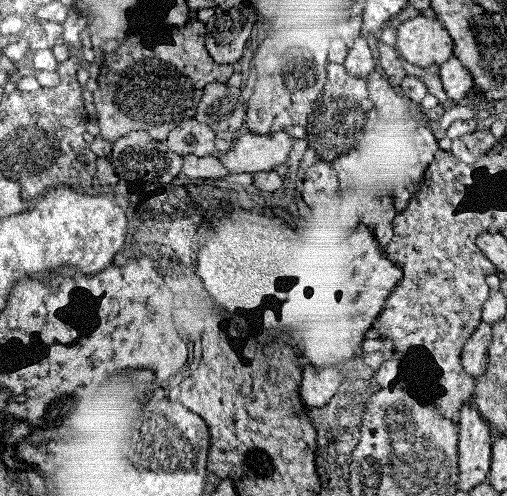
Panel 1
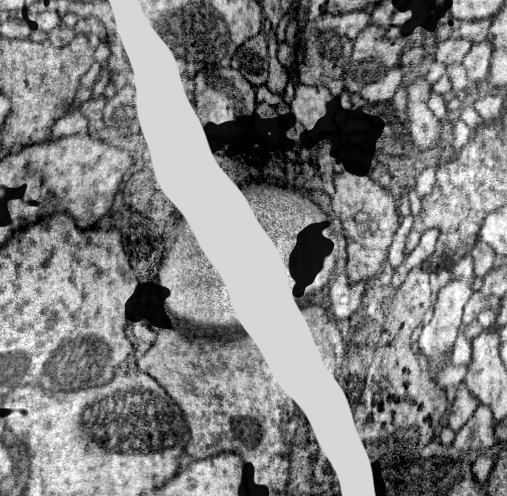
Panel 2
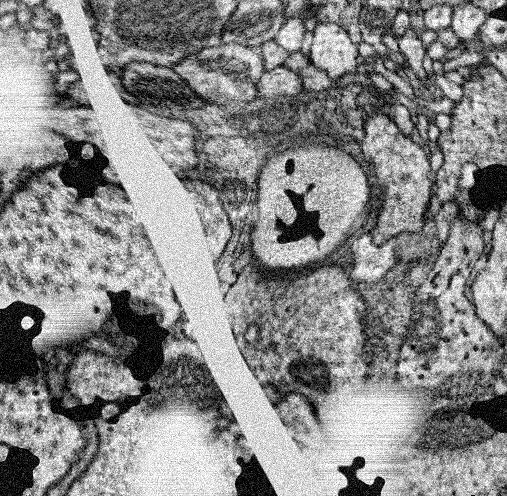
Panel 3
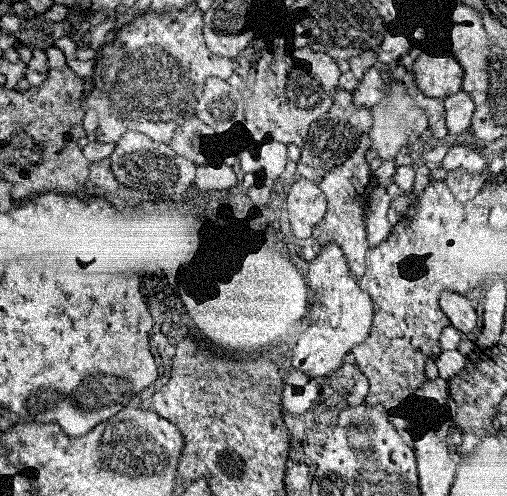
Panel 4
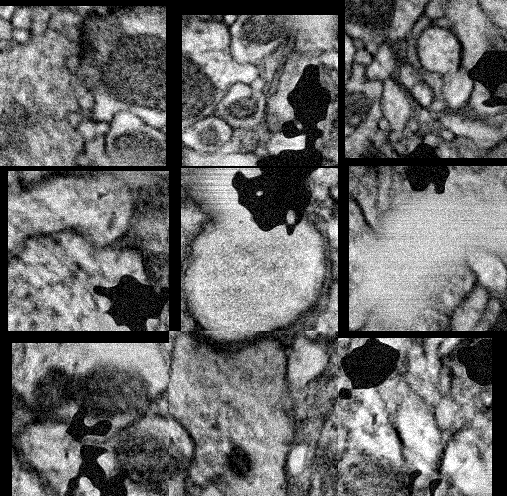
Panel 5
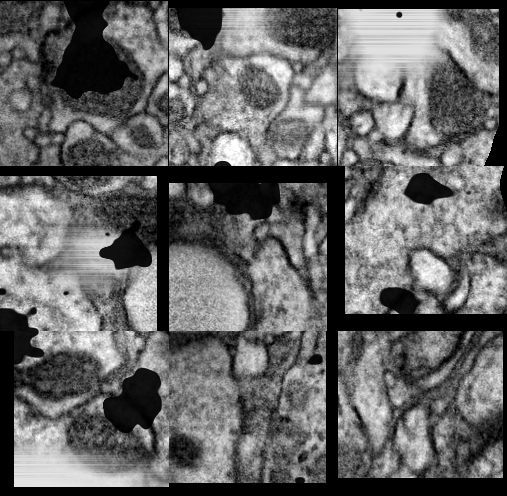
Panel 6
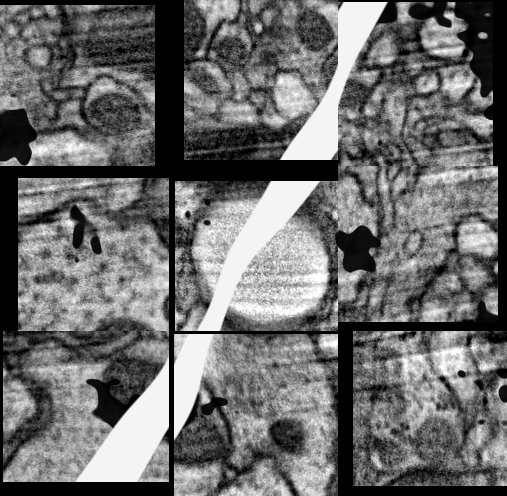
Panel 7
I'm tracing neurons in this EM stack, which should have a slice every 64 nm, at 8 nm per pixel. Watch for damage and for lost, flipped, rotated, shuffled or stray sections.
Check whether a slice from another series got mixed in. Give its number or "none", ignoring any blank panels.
none

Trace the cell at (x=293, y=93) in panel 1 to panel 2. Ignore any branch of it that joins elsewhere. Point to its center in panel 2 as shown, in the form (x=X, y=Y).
(x=323, y=47)

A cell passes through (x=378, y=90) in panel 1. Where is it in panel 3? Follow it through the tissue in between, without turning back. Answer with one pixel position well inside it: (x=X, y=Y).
(x=412, y=46)

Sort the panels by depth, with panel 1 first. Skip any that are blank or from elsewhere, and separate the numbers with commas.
1, 4, 5, 6, 7, 3, 2

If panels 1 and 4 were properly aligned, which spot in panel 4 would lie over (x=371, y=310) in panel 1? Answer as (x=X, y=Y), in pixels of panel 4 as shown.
(x=346, y=339)

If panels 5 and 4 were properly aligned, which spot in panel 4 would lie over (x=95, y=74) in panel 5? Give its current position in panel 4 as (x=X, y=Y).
(x=104, y=100)

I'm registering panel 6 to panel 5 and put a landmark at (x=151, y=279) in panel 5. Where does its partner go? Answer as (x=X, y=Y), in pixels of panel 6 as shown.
(x=90, y=296)

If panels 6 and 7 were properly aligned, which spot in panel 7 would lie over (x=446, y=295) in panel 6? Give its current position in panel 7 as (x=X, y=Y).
(x=492, y=258)

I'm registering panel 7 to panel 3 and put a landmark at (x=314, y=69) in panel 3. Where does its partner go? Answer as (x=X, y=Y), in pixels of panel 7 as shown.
(x=276, y=108)

